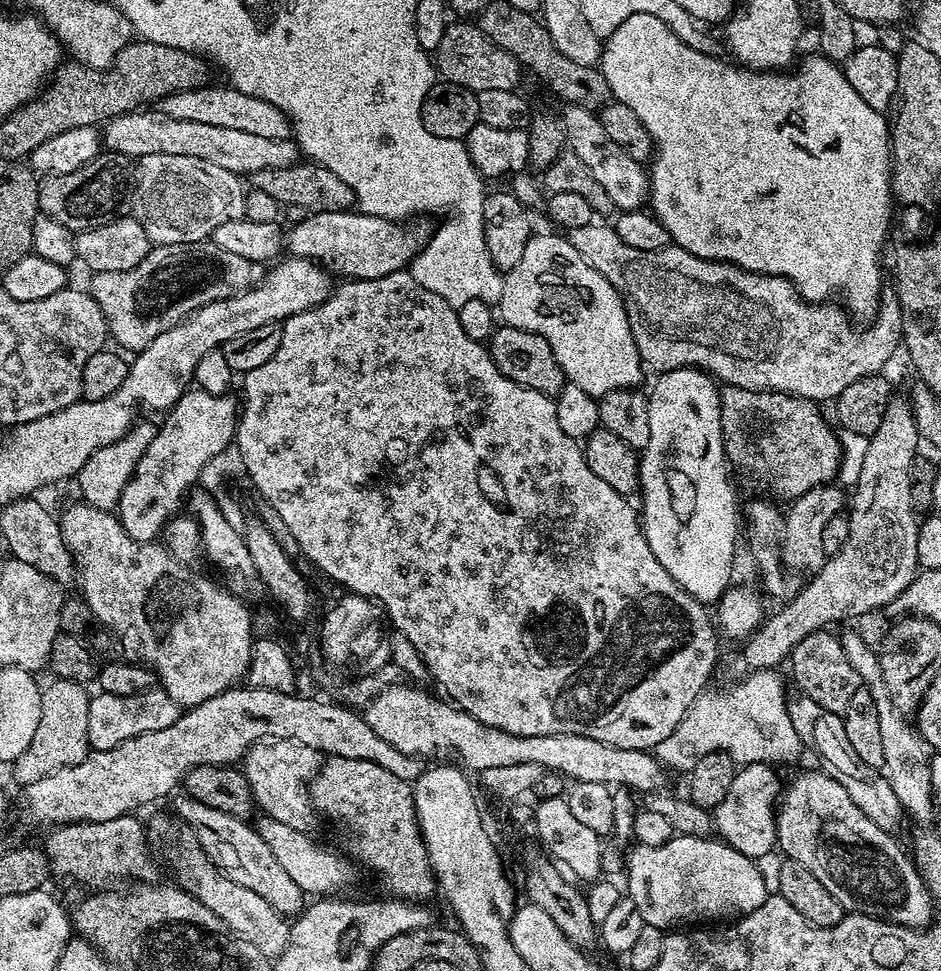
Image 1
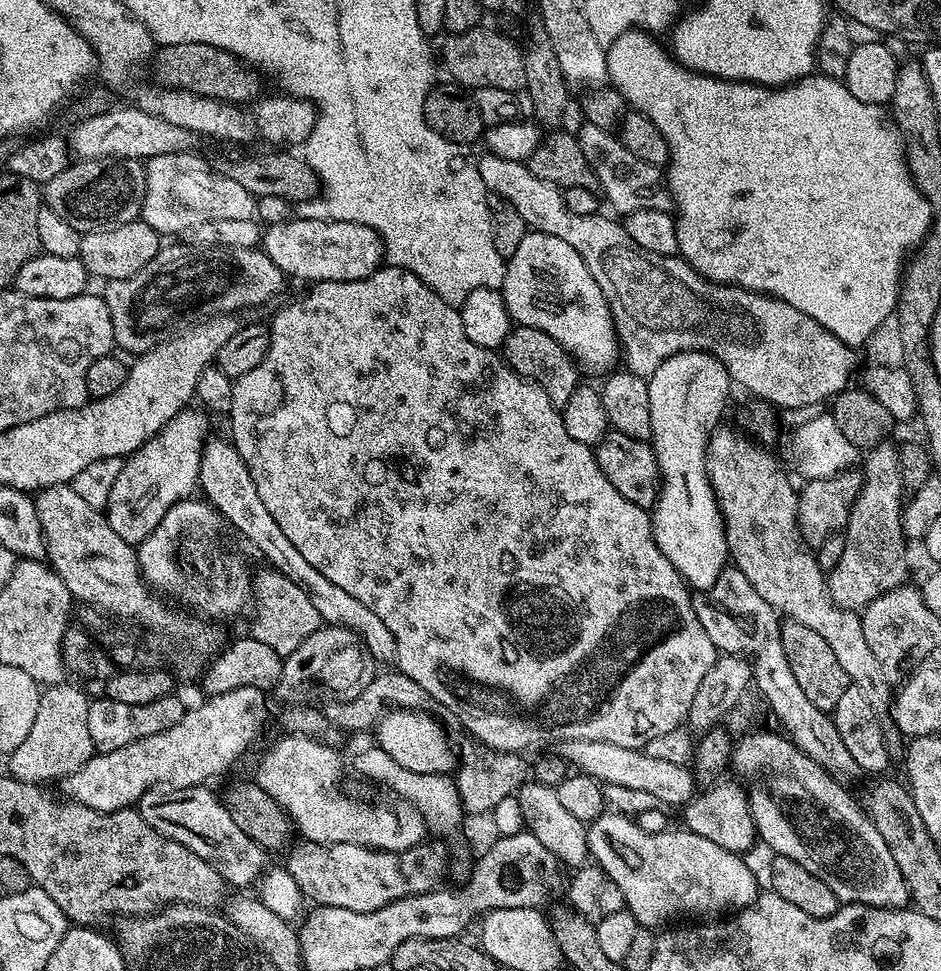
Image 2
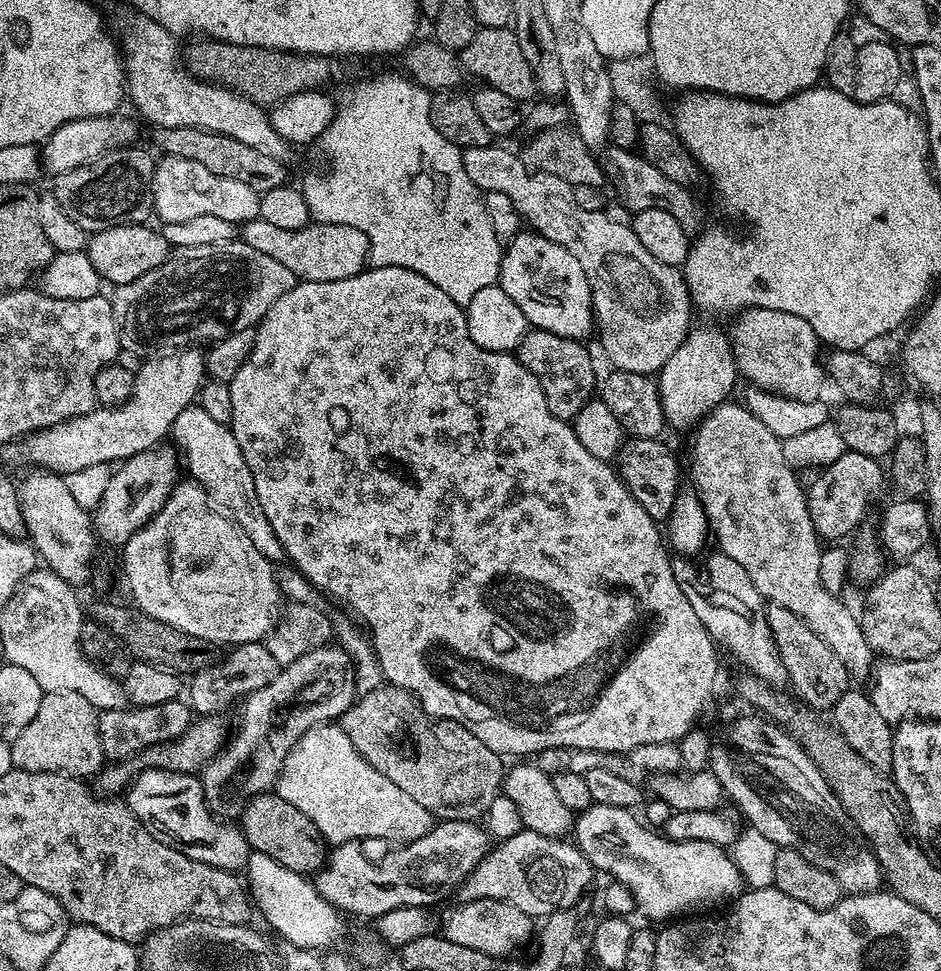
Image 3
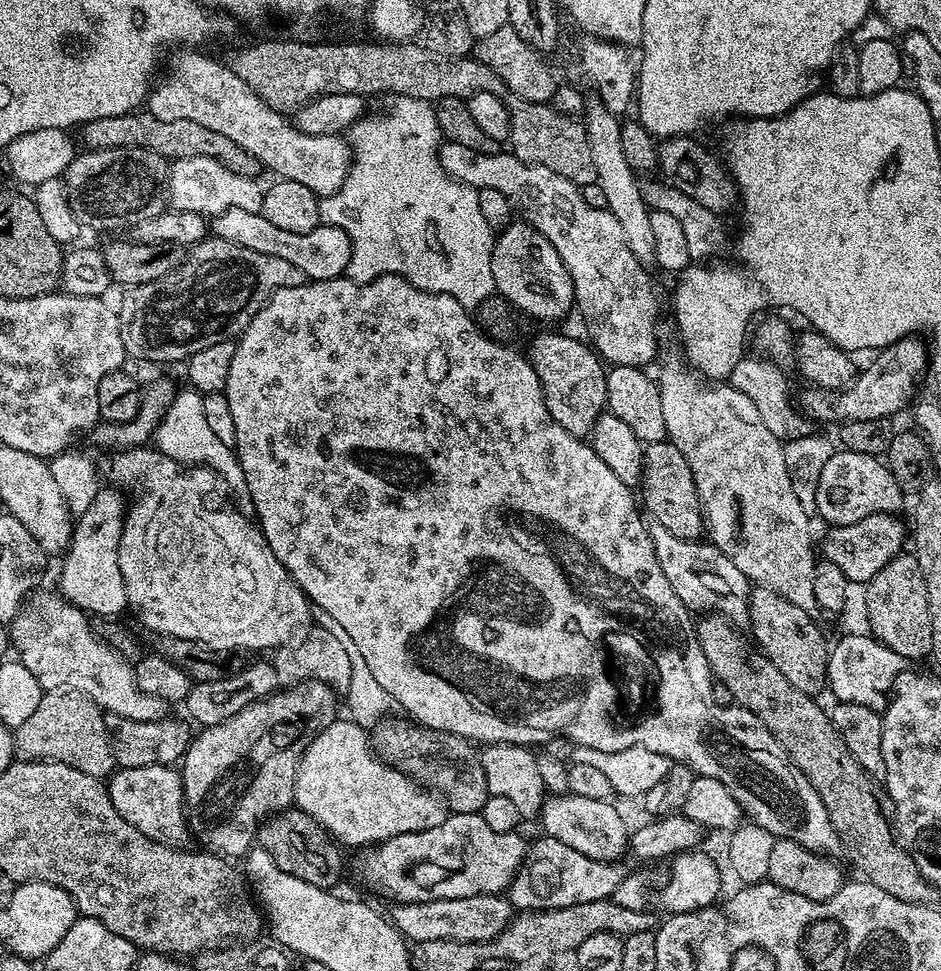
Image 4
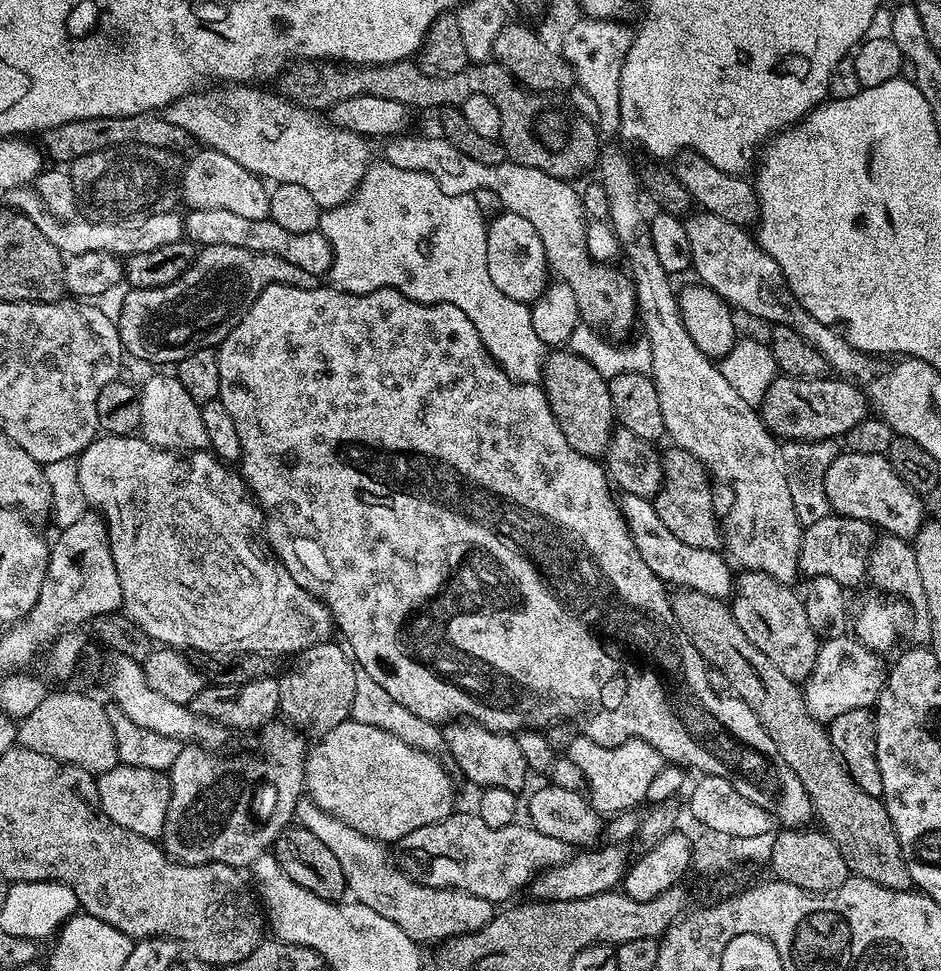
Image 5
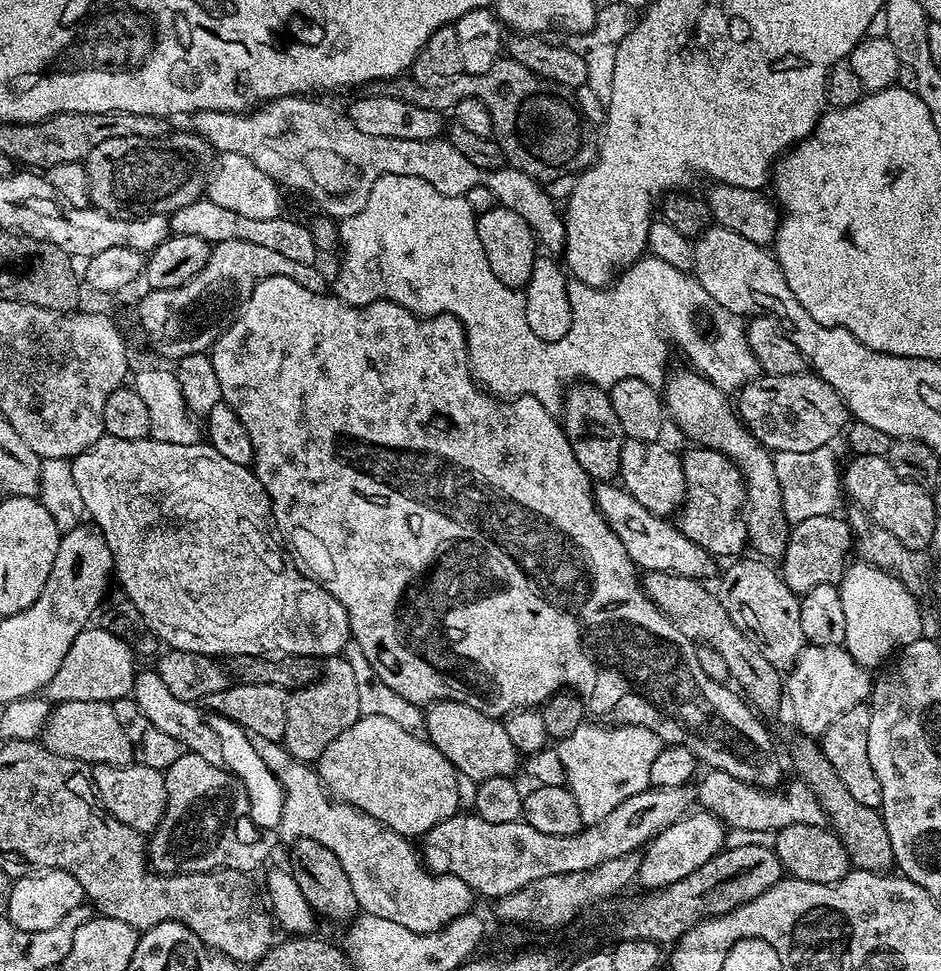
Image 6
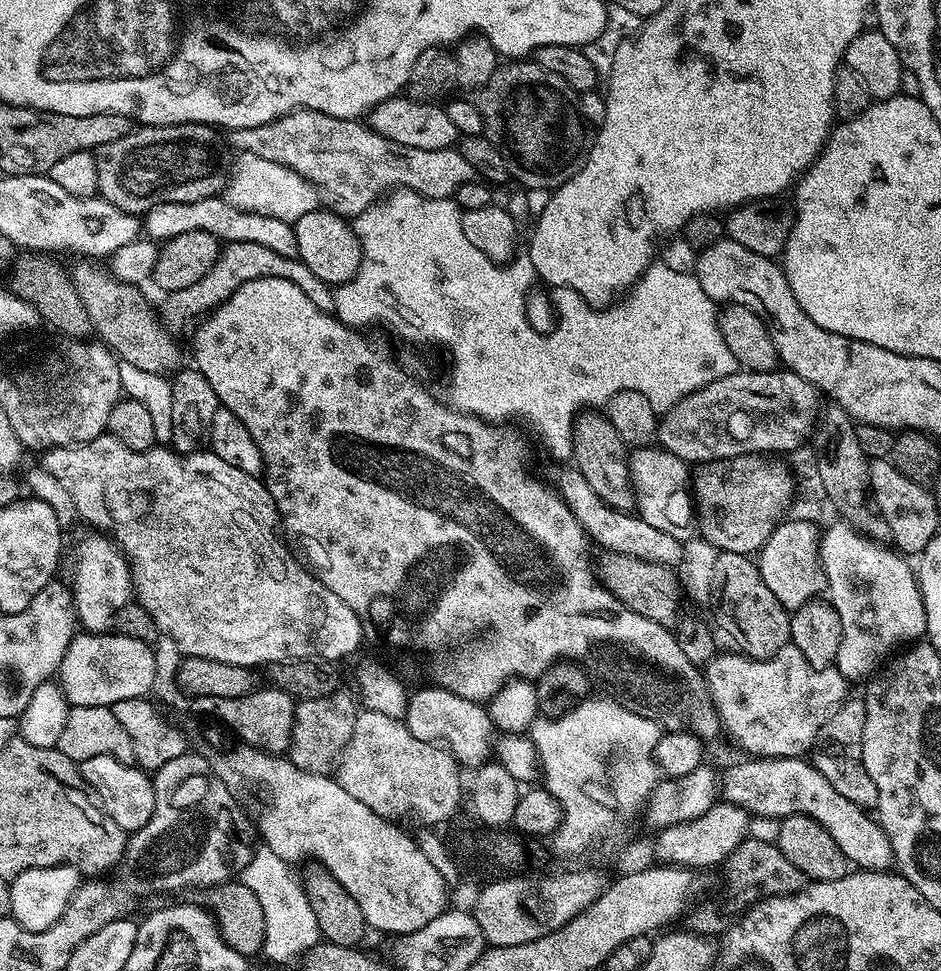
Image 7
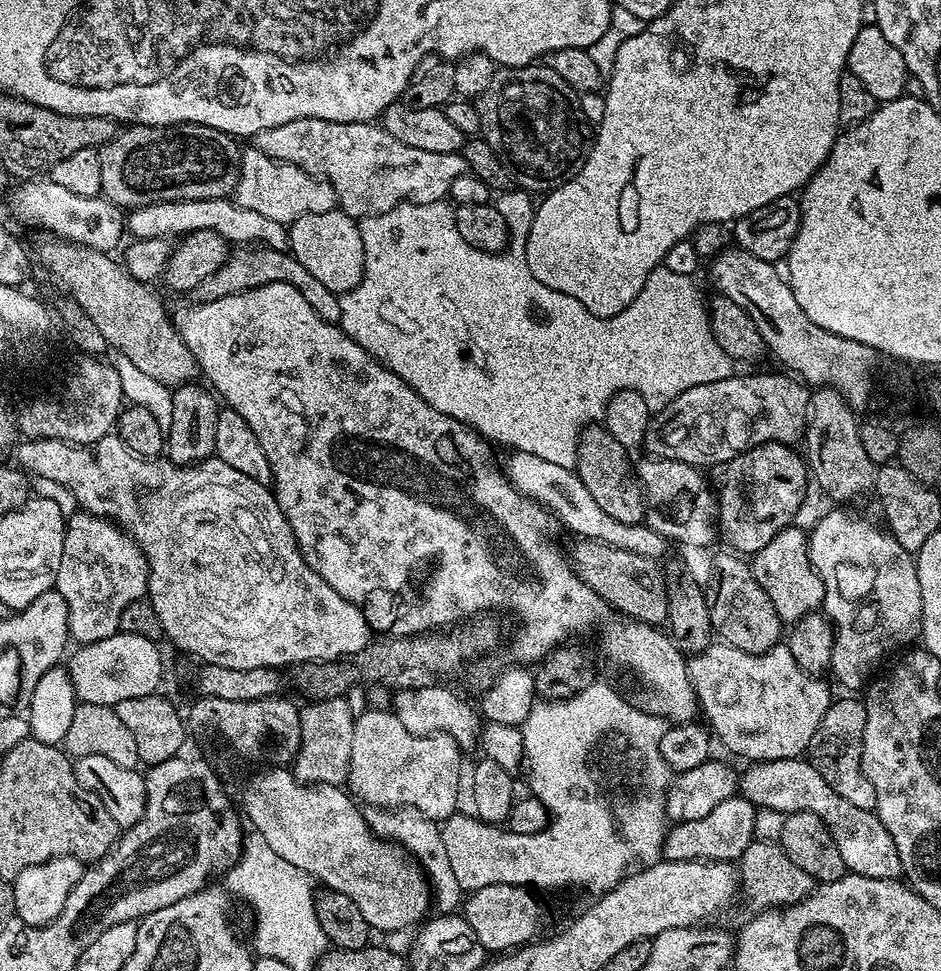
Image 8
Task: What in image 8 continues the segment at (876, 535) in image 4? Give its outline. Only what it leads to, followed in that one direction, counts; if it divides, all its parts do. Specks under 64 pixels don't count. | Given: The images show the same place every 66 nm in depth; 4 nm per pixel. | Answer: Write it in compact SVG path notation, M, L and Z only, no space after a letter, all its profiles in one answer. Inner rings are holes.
M789 526L770 538L762 550L751 557L754 578L774 602L774 610L785 625L792 626L808 612L819 609L824 602L824 586L808 556L809 533L803 528Z

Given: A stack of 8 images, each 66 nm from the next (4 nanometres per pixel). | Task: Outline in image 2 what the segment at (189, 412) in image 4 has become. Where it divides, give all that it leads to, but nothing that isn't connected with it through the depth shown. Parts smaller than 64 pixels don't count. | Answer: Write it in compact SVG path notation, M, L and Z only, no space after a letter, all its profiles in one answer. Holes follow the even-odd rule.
M209 439L200 459L199 487L205 492L205 499L214 507L220 516L228 521L267 559L271 567L286 574L295 585L306 591L307 597L317 609L321 621L329 625L342 625L352 629L363 641L365 648L376 661L382 663L390 658L390 637L386 624L382 622L372 608L353 598L340 586L330 582L293 545L283 533L278 522L271 517L269 510L258 495L258 488L250 477L249 468L242 461L241 455L227 439Z

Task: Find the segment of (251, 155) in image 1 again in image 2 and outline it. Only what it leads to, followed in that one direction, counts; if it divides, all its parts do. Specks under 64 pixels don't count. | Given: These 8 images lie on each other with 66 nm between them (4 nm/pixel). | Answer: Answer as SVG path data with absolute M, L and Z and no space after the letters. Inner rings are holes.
M129 106L129 108L103 109L97 113L86 116L74 130L68 141L71 151L80 156L79 159L101 160L114 158L124 160L147 160L161 154L174 154L193 151L197 146L197 133L165 119L148 114L141 108Z

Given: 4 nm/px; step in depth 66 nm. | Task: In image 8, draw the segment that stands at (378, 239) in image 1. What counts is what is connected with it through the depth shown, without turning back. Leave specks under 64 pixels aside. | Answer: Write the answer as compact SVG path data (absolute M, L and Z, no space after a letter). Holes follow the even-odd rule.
M232 198L167 200L161 204L147 204L141 208L131 209L127 213L126 228L137 240L145 240L151 236L179 238L194 230L214 230L214 234L222 234L222 238L232 246L257 244L281 250L289 247L289 229L285 225L274 222L274 218L265 218L255 210L246 210L246 206L237 204Z

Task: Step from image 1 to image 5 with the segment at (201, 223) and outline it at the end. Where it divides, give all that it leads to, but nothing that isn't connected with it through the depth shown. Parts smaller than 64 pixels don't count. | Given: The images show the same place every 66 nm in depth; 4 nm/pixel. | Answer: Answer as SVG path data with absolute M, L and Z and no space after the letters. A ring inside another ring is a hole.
M201 147L199 151L197 156L189 160L187 157L182 168L182 200L185 205L188 203L189 209L231 210L234 214L242 214L242 218L269 219L269 189L265 181L218 150Z

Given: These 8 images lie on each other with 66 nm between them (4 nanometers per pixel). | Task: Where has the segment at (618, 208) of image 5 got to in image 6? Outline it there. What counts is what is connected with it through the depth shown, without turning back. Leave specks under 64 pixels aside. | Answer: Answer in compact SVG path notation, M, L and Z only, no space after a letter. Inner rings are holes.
M695 370L676 372L667 377L662 389L662 403L667 415L689 436L693 445L713 448L721 452L727 460L736 465L740 477L744 479L746 493L746 523L748 541L755 555L760 558L783 557L788 541L790 525L783 514L782 490L775 473L773 453L761 446L748 433L748 428L740 419L733 401L727 400L725 389L714 386Z

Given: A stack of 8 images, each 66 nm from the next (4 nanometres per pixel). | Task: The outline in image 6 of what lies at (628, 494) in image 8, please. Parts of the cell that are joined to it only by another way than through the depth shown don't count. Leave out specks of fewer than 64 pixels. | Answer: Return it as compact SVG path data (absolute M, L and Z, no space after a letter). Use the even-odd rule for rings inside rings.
M573 383L562 401L562 427L578 466L582 466L588 477L596 482L608 482L619 473L620 448L626 437L605 389L597 384Z

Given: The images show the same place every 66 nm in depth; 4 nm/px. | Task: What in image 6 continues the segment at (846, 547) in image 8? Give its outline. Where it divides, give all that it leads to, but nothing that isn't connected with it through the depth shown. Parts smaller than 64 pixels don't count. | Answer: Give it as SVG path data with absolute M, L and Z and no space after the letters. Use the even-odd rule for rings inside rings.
M864 561L855 563L845 569L838 584L846 618L843 647L856 662L872 670L880 663L883 665L900 648L921 639L924 624L920 606L906 584L887 569Z

